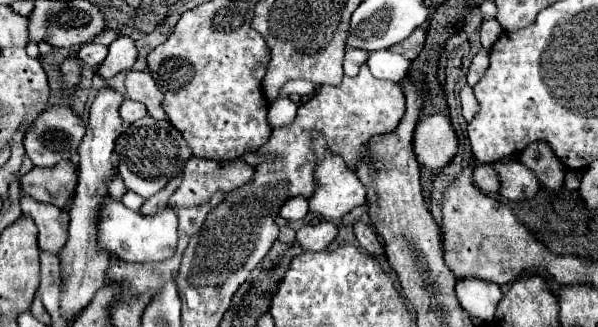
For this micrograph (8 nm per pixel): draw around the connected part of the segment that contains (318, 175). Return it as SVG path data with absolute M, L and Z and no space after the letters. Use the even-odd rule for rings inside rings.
M315 132L313 134L315 142L313 142L313 150L319 158L317 162L317 172L315 172L315 180L317 180L317 190L313 192L313 196L309 198L309 208L311 212L319 214L325 220L341 220L347 212L351 212L355 206L365 204L365 186L361 184L361 180L357 178L355 172L351 172L345 162L341 160L341 156L333 156L327 148L325 148L325 140Z

